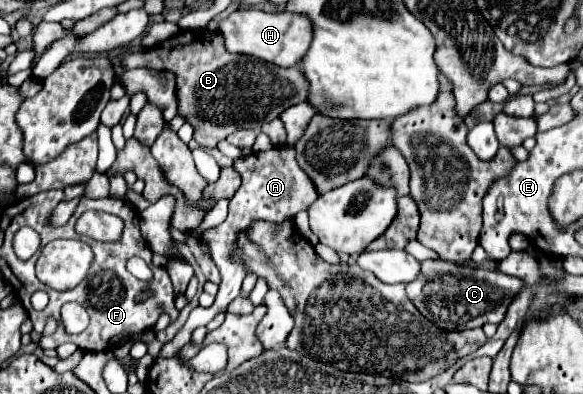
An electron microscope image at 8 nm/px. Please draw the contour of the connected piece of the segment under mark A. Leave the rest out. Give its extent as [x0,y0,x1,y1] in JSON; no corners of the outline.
[157,146,318,358]

